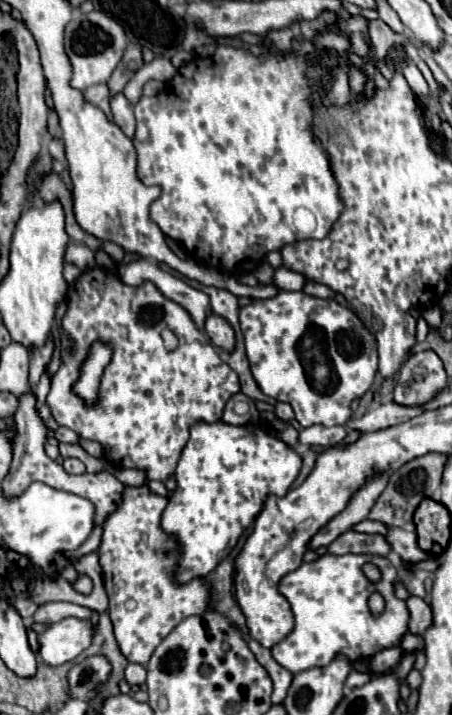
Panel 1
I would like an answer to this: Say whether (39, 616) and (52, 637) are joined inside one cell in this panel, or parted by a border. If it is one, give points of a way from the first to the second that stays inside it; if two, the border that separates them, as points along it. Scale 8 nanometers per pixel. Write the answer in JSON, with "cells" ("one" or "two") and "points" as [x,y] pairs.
{"cells":"two","points":[[47,624],[49,622],[61,621],[65,618],[70,617],[76,618],[77,620],[89,621]]}

